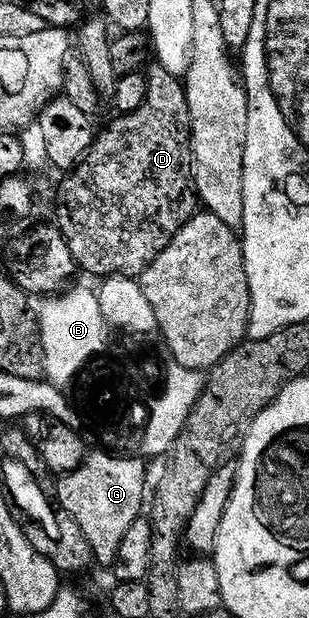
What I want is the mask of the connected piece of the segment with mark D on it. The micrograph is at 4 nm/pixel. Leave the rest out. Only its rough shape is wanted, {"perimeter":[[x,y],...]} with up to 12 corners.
{"perimeter":[[147,65],[61,175],[80,272],[139,277],[197,211],[181,77]]}

